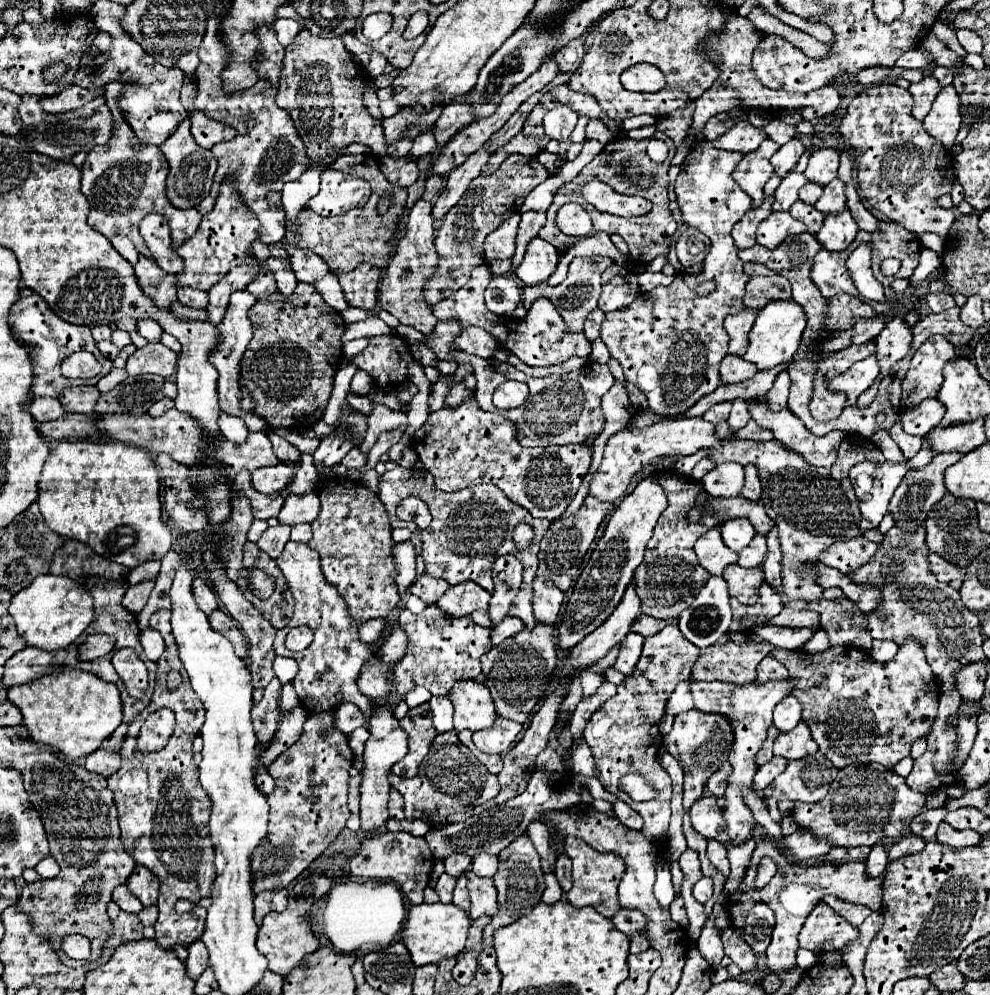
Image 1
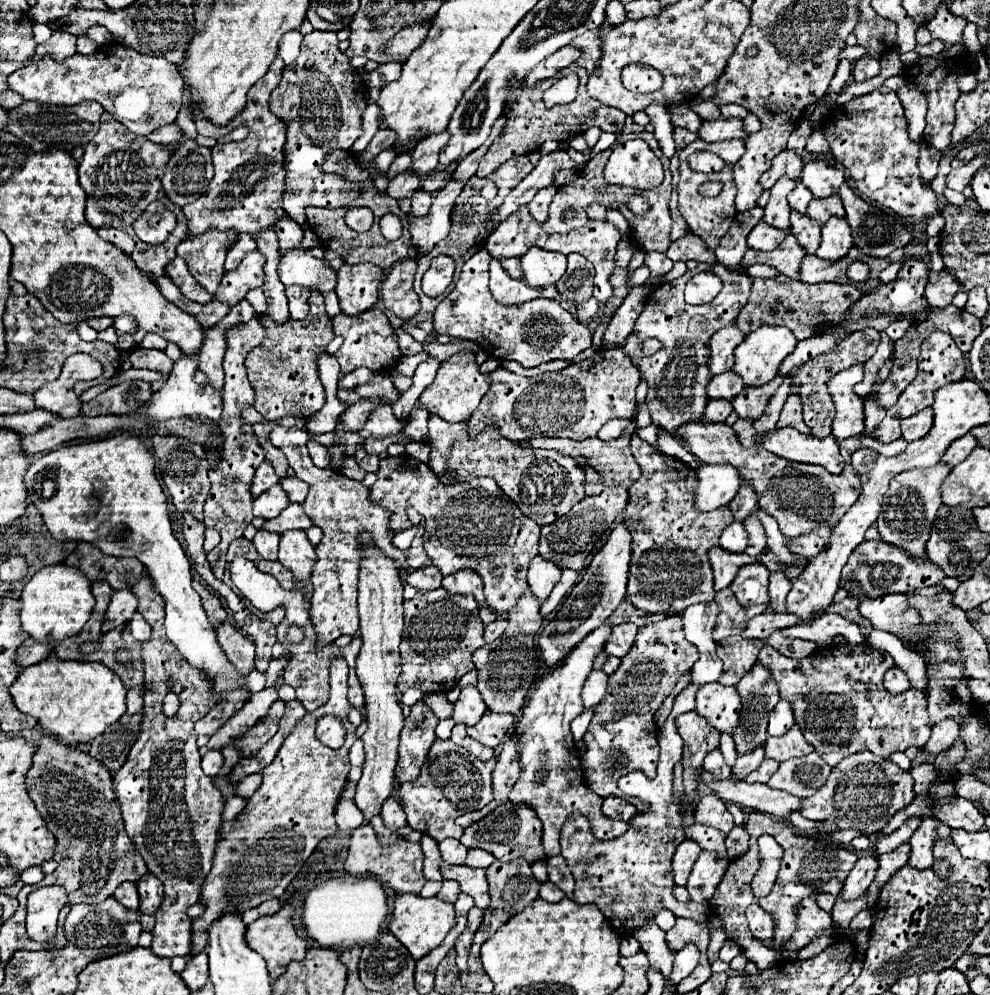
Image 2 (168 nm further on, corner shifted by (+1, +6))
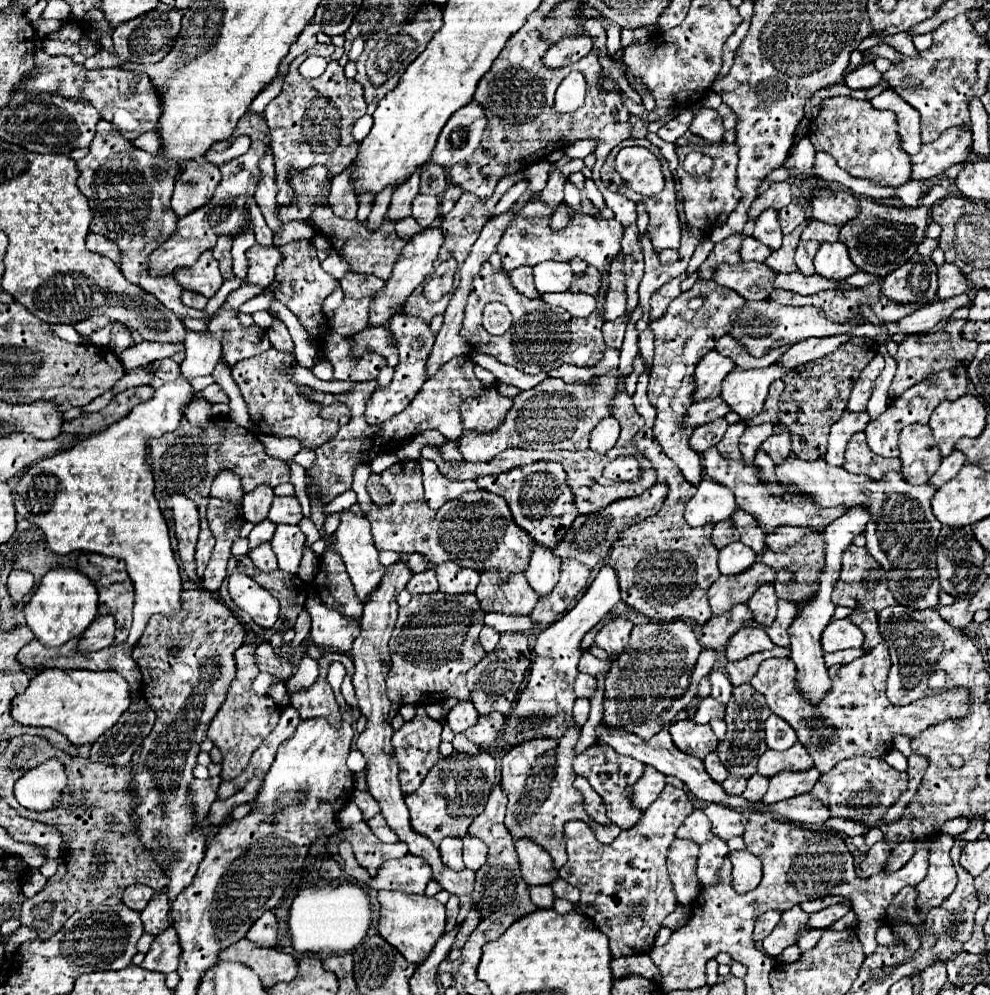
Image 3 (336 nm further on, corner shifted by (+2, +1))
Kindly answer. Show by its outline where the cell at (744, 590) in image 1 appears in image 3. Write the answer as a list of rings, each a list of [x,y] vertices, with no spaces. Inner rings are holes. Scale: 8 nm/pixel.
[[[762,584],[752,596],[750,600],[746,602],[748,608],[752,610],[754,614],[754,620],[762,626],[770,626],[774,622],[774,616],[776,616],[776,602],[778,602],[778,596],[774,592],[774,586],[772,584]]]

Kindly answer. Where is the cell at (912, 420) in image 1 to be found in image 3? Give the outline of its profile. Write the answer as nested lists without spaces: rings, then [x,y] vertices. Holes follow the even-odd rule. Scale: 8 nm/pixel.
[[[912,424],[902,428],[898,438],[902,474],[912,484],[924,484],[938,470],[940,454],[936,450],[932,430],[926,424]]]

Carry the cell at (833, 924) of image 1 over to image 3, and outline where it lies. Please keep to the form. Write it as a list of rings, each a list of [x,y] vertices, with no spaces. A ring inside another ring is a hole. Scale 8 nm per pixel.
[[[794,906],[790,910],[782,912],[778,926],[764,940],[764,952],[768,956],[776,958],[784,948],[796,944],[798,938],[808,932],[808,918],[810,918],[810,914],[806,914],[800,906]]]

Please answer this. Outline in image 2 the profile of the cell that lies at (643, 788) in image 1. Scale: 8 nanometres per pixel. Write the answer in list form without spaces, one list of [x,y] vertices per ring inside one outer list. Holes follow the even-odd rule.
[[[689,685],[676,697],[671,715],[665,727],[659,731],[659,775],[655,779],[647,779],[641,771],[631,771],[618,781],[618,787],[629,795],[637,795],[639,799],[651,801],[645,813],[637,813],[635,819],[629,821],[629,831],[611,841],[599,841],[591,833],[591,825],[585,815],[573,813],[567,817],[561,829],[561,855],[565,857],[573,877],[575,877],[575,903],[595,903],[601,913],[611,921],[613,929],[629,937],[639,927],[653,919],[659,907],[669,909],[675,917],[689,917],[695,921],[707,919],[707,905],[703,903],[679,903],[673,895],[673,871],[671,857],[677,845],[685,839],[683,831],[683,811],[695,809],[695,803],[685,803],[683,797],[673,795],[673,767],[681,761],[683,739],[677,733],[675,717],[695,709],[695,693],[699,685]]]

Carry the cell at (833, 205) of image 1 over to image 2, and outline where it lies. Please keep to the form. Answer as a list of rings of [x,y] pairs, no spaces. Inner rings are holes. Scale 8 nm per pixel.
[[[831,195],[827,199],[813,199],[809,203],[809,207],[807,207],[807,215],[811,219],[815,219],[819,225],[827,223],[827,219],[833,217],[833,215],[835,217],[843,217],[843,213],[845,213],[845,209],[841,205],[839,195]]]

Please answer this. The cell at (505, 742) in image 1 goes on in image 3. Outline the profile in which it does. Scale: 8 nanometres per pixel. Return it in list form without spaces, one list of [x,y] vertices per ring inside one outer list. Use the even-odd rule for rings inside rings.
[[[492,712],[492,714],[486,714],[486,716],[480,716],[478,722],[468,728],[464,734],[470,742],[478,744],[478,746],[494,746],[496,740],[500,738],[500,732],[502,732],[502,726],[504,726],[506,718],[498,712]]]

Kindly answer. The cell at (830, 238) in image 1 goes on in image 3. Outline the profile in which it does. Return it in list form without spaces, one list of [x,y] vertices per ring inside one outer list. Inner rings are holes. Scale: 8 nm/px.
[[[840,240],[838,242],[822,242],[822,246],[814,258],[814,266],[820,276],[832,278],[832,280],[844,280],[858,270],[854,266],[854,262],[850,260],[846,244],[842,244]]]

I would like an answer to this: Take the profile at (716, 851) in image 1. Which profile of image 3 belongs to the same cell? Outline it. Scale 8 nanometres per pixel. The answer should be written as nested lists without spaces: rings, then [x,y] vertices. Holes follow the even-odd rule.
[[[694,810],[694,812],[684,820],[684,824],[678,828],[678,838],[694,840],[694,842],[698,842],[698,844],[716,838],[716,836],[712,834],[712,830],[710,830],[710,822],[708,822],[704,810]]]

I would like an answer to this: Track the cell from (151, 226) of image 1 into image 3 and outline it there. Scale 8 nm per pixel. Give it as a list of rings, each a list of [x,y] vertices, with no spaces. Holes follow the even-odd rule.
[[[182,290],[182,302],[190,308],[198,308],[198,310],[204,310],[206,304],[208,304],[208,298],[198,294],[198,292],[190,292],[190,290]]]

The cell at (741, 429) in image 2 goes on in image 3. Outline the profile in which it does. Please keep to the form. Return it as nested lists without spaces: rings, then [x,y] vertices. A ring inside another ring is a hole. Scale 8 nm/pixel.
[[[736,422],[736,424],[728,426],[724,438],[718,442],[718,450],[722,452],[722,456],[730,456],[732,460],[742,460],[742,452],[738,448],[738,442],[740,442],[740,436],[744,434],[744,430],[746,430],[744,422]]]

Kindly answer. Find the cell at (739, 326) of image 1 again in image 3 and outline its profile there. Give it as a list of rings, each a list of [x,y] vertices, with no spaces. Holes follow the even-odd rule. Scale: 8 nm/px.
[[[710,350],[694,370],[694,376],[696,376],[694,400],[698,402],[704,398],[718,396],[722,388],[722,380],[730,372],[730,368],[734,368],[734,362],[730,358],[722,356],[718,350]]]

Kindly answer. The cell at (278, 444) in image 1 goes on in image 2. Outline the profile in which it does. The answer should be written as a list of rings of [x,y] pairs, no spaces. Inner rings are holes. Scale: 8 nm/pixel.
[[[275,425],[269,433],[269,441],[279,447],[289,465],[295,469],[295,475],[309,485],[309,495],[303,503],[305,513],[323,531],[321,543],[315,547],[317,553],[317,563],[313,567],[313,599],[311,599],[311,621],[315,625],[317,633],[317,647],[323,647],[331,641],[335,641],[339,635],[351,635],[359,631],[359,615],[357,615],[357,575],[359,575],[359,561],[361,561],[361,547],[357,543],[357,533],[359,531],[369,531],[373,535],[373,541],[379,549],[383,549],[389,557],[395,561],[403,563],[405,553],[395,549],[391,545],[393,533],[389,531],[389,515],[379,507],[377,503],[371,503],[369,489],[359,483],[347,479],[339,471],[331,469],[319,469],[313,465],[309,453],[307,453],[307,443],[309,435],[305,429],[285,429],[281,425]]]

